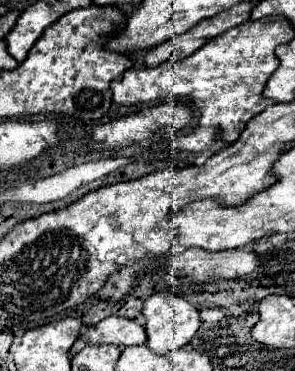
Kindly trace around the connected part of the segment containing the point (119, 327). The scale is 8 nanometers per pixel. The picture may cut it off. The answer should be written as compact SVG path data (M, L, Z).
M108 316L102 322L88 326L82 330L80 338L70 348L70 354L78 354L88 344L116 344L116 346L132 346L132 344L144 344L146 332L144 326L140 326L136 320L120 318L120 316Z

